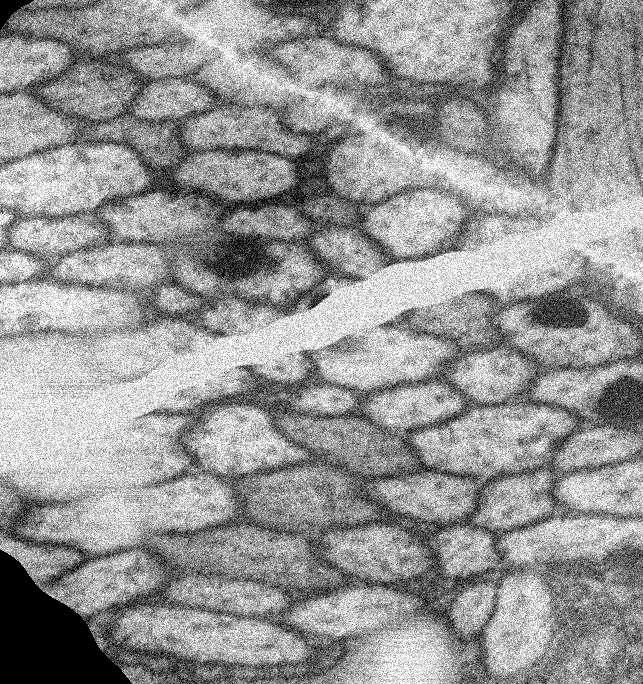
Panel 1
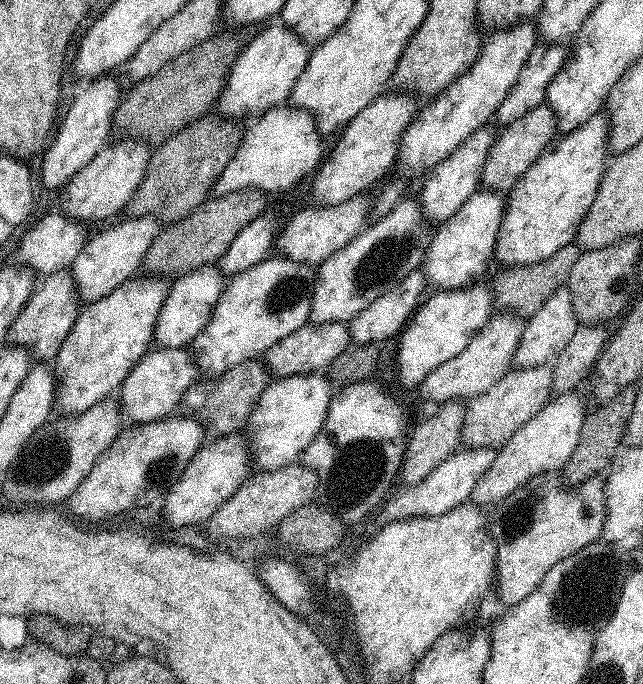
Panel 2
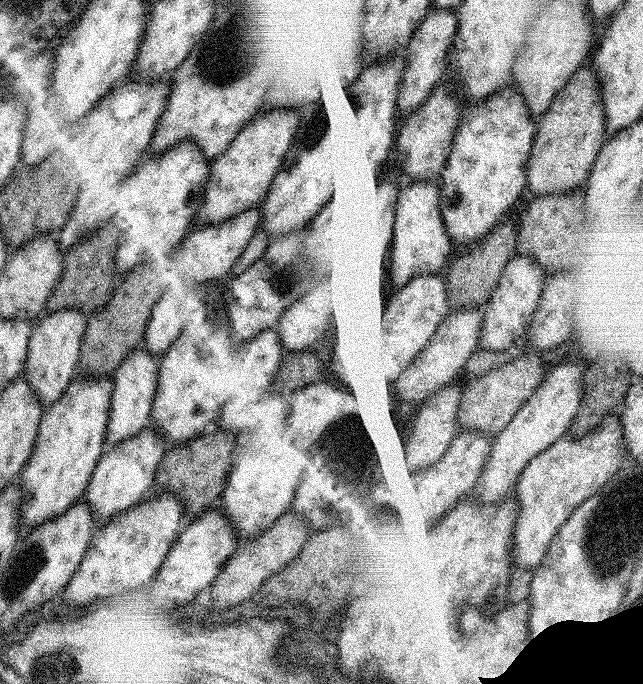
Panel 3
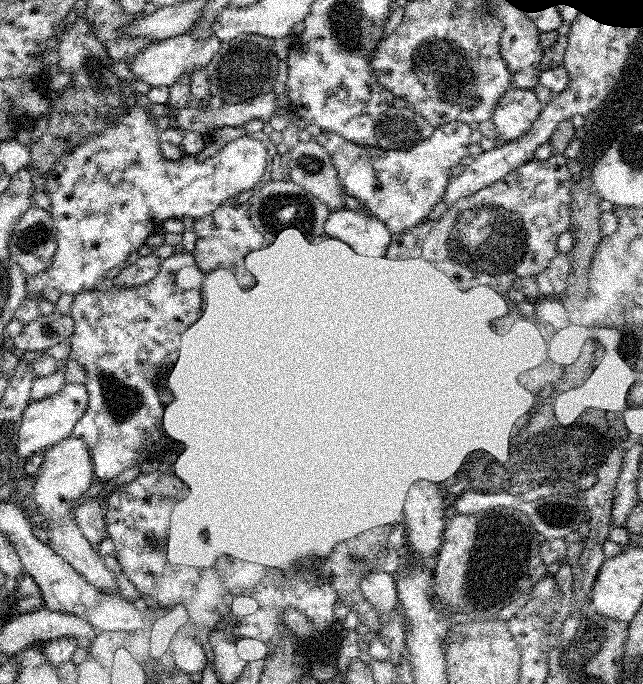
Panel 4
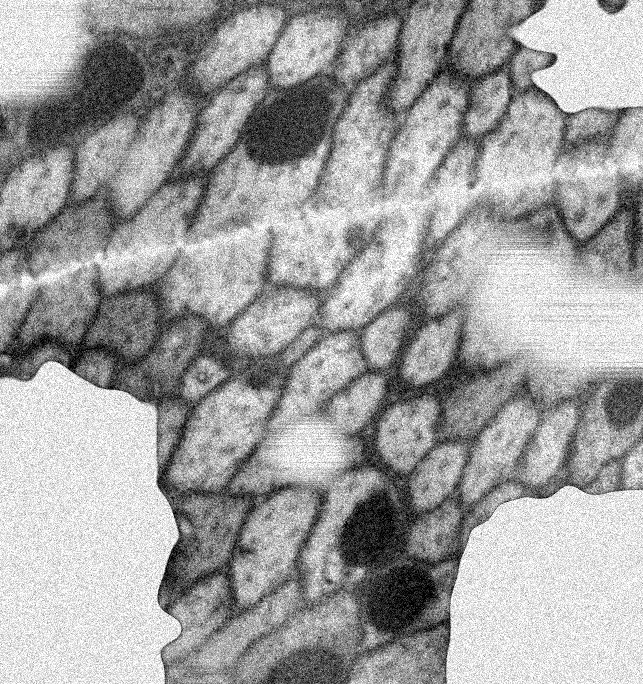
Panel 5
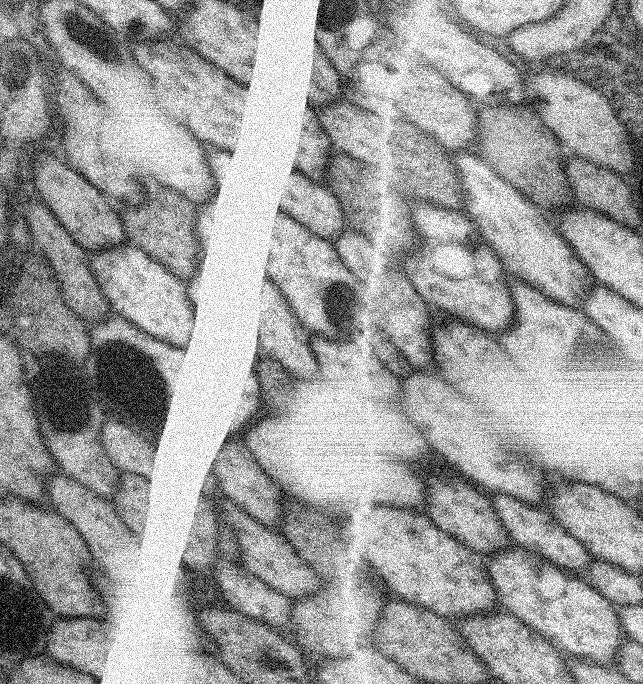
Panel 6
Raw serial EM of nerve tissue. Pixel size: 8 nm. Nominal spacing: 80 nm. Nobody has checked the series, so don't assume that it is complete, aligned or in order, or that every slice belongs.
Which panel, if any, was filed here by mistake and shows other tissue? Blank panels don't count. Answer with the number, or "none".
4

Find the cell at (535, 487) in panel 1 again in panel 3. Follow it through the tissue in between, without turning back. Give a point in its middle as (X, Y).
(5, 440)

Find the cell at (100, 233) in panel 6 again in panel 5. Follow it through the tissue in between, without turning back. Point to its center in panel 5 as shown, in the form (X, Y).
(201, 610)

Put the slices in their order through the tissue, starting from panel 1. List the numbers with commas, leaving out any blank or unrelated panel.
1, 2, 3, 6, 5

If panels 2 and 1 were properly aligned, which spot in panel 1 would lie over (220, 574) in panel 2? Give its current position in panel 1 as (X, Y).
(572, 162)

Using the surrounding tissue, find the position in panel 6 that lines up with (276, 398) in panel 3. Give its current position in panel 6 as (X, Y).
(267, 368)

